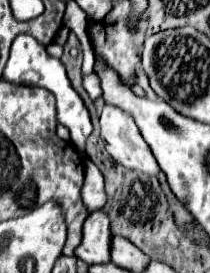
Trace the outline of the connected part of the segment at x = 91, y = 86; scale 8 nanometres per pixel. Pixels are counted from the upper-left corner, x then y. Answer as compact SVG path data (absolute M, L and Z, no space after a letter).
M95 72L83 76L83 87L87 91L92 100L96 100L102 96L102 89L100 86L100 79Z

